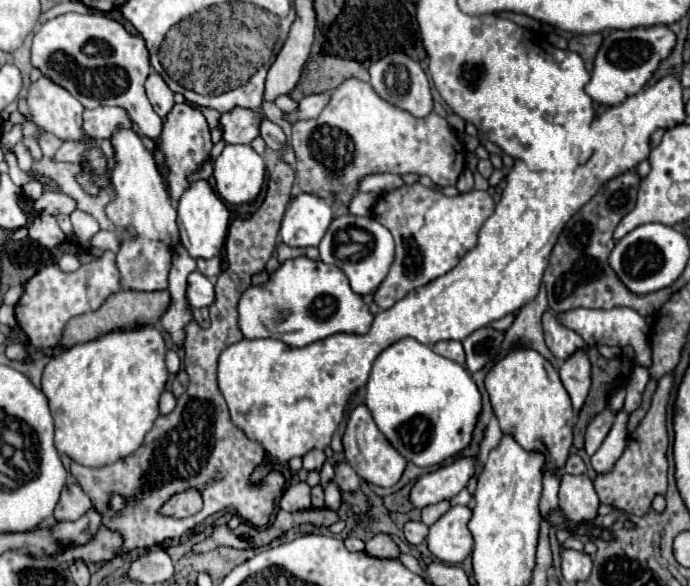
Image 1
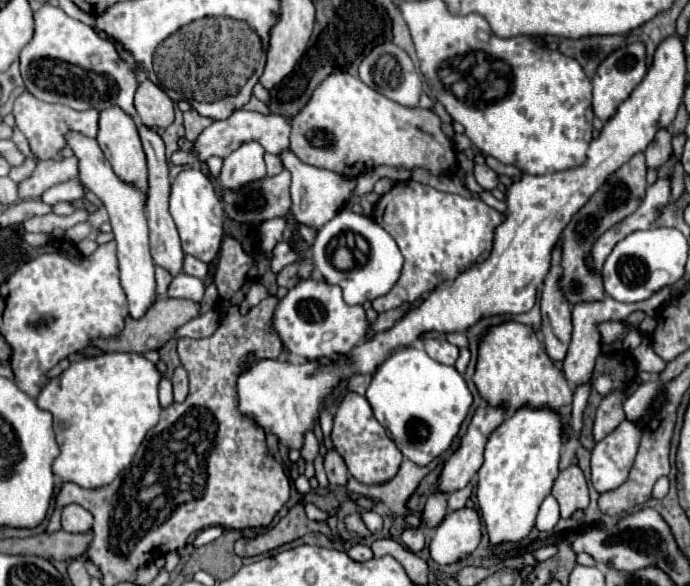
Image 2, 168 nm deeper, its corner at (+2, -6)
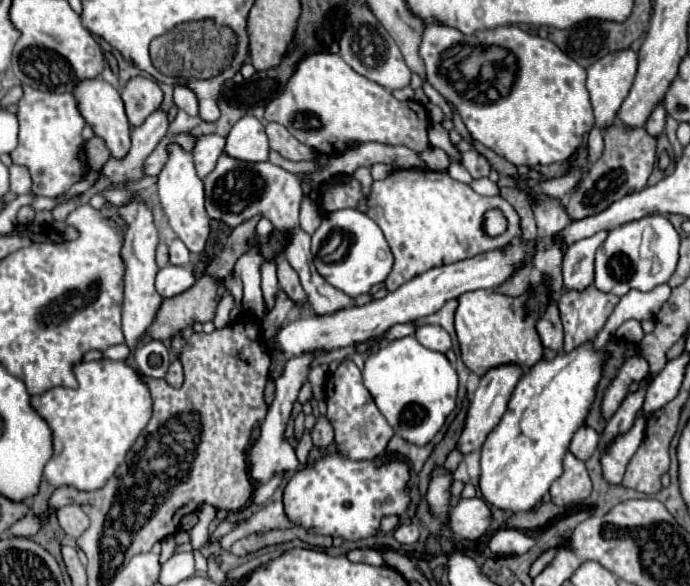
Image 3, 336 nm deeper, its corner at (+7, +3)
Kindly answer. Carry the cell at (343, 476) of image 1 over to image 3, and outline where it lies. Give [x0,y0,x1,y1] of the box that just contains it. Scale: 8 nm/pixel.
[312,418,334,450]

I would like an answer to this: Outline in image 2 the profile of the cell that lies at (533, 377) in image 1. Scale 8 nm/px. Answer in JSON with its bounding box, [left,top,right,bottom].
[473,321,573,421]

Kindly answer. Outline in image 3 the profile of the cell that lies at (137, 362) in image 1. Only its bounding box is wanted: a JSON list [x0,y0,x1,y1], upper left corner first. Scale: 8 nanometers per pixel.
[32,360,152,490]

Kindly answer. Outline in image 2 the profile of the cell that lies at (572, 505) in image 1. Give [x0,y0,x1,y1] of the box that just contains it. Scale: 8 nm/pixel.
[553,465,589,519]

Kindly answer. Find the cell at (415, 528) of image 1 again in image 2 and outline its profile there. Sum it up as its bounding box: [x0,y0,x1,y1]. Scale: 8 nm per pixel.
[401,527,425,553]

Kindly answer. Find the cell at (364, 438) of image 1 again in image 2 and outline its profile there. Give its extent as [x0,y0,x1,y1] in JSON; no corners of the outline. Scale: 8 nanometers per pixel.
[331,391,403,485]

